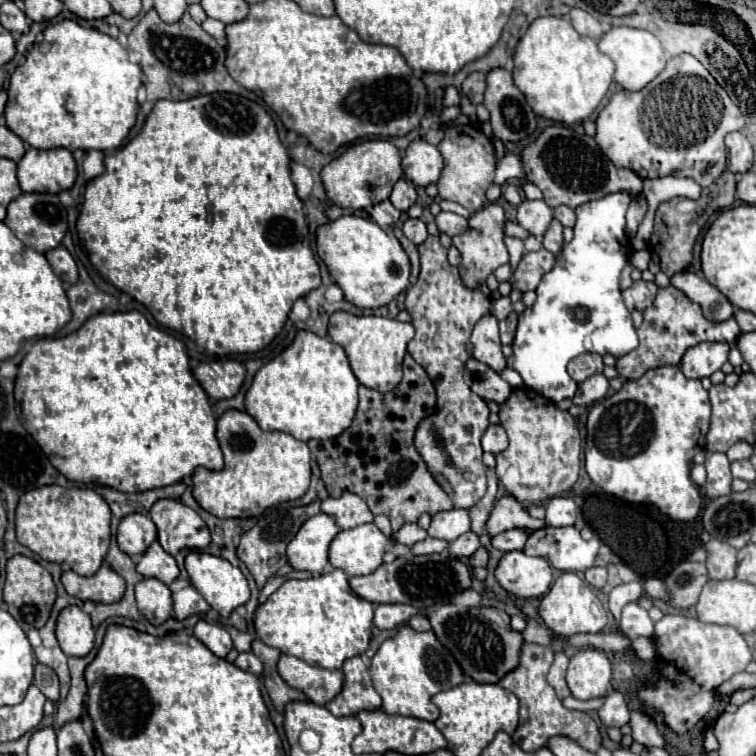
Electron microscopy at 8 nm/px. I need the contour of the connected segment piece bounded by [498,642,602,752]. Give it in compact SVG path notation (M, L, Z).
M524 642L520 648L520 664L516 666L516 670L508 672L498 682L498 686L514 692L520 702L520 724L518 724L516 732L512 734L512 738L526 752L534 752L534 750L544 748L548 738L552 738L552 736L568 736L568 738L576 740L582 748L596 752L602 742L596 722L586 712L564 708L562 702L556 698L556 692L552 690L552 686L546 682L546 674L548 674L552 660L554 660L552 646Z

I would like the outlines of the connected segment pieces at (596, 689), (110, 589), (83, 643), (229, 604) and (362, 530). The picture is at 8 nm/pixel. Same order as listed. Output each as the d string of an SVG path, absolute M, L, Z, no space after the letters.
M596 648L578 650L568 664L566 682L574 698L590 700L606 696L612 688L612 666L608 656Z
M106 564L90 578L80 576L72 570L66 570L62 574L62 586L74 598L92 600L92 602L106 602L106 604L118 602L126 590L124 578Z
M66 606L56 622L56 638L66 656L86 656L94 648L90 616L78 606Z
M188 552L186 556L186 572L190 576L192 586L204 596L204 600L220 614L220 616L228 616L232 610L236 610L238 606L246 604L250 598L250 588L246 582L246 576L242 574L242 570L238 566L232 566L228 560L224 558L216 558L212 554L202 554L202 552Z
M376 524L354 526L352 530L340 530L330 542L328 560L334 568L344 570L348 576L372 574L386 552L388 538Z

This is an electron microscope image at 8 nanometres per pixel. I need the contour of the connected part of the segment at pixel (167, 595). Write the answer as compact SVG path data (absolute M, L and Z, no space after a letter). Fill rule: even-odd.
M144 578L136 584L138 610L154 624L160 626L172 616L172 592L158 578Z

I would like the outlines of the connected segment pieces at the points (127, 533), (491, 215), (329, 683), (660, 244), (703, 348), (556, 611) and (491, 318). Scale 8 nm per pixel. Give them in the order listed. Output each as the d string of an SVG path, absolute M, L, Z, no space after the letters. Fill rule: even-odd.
M126 514L118 524L116 540L122 552L128 556L140 556L156 540L156 526L148 514Z
M486 204L482 210L474 212L468 220L468 230L452 238L452 244L460 250L462 262L458 266L464 286L478 288L486 278L502 264L508 262L508 250L504 244L504 210L498 204Z
M282 654L278 662L280 676L288 686L298 688L300 692L306 694L308 700L314 704L328 704L336 694L342 690L344 674L340 670L326 670L318 666L310 666L300 658Z
M726 170L710 188L702 190L702 196L698 200L672 198L672 200L662 202L658 206L658 210L656 210L656 226L654 226L654 234L650 238L650 250L660 256L662 272L666 276L674 276L678 272L684 272L690 266L690 262L692 262L692 246L694 246L694 240L696 240L700 228L704 226L708 216L712 216L714 210L730 206L734 202L734 192L736 192L734 174ZM678 206L684 206L684 212L680 212Z
M700 342L686 350L680 362L680 370L686 378L712 376L728 360L732 344L728 342Z
M562 572L562 576L556 578L548 594L540 598L538 614L546 622L546 626L560 636L572 636L578 632L602 632L608 622L608 612L602 606L600 598L576 572Z
M492 312L480 318L480 322L474 326L472 344L476 360L488 364L496 372L502 372L506 368L506 358L502 354L502 344L498 336L498 320Z

